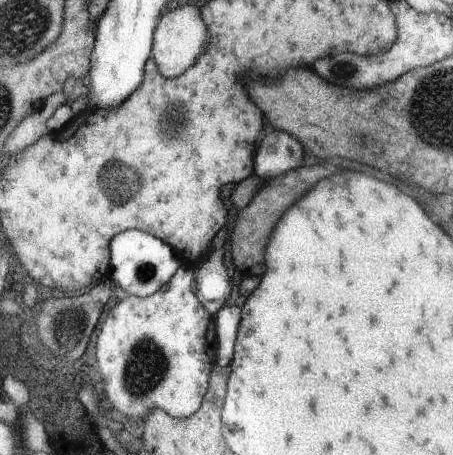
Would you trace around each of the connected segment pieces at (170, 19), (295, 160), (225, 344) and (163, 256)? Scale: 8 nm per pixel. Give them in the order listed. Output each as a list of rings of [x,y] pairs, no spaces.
[[[177,3],[168,14],[160,19],[155,32],[155,45],[151,58],[156,61],[164,78],[171,79],[181,75],[190,65],[195,64],[199,54],[207,47],[208,29],[201,17],[201,9],[193,5]]]
[[[274,131],[265,136],[256,149],[255,171],[262,180],[287,173],[303,164],[304,148],[294,135]]]
[[[224,305],[214,317],[218,338],[215,364],[225,367],[228,366],[233,359],[242,313],[237,305]]]
[[[128,229],[112,237],[110,249],[111,266],[108,276],[128,294],[137,297],[150,297],[160,290],[182,264],[182,259],[169,243],[140,229]]]

